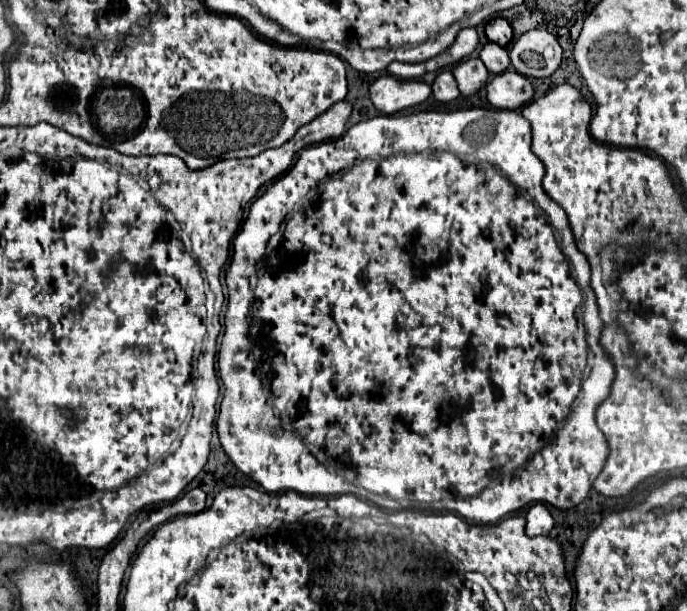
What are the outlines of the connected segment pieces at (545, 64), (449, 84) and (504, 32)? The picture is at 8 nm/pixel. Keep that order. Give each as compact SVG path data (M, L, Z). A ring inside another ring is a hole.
M545 29L523 33L509 51L511 65L525 77L549 77L561 65L561 47Z
M441 71L441 73L437 75L437 79L433 81L431 89L433 89L435 101L441 101L441 103L449 103L449 101L453 101L453 99L459 97L457 83L455 83L451 71Z
M495 17L485 25L485 35L487 35L489 41L493 41L493 43L497 43L501 47L507 47L511 43L511 39L513 39L513 29L505 19Z

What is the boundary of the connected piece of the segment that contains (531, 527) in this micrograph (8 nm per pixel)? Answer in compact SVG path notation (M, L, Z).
M535 503L527 511L527 535L537 537L537 535L547 535L553 529L553 517L549 515L547 507L541 503Z

